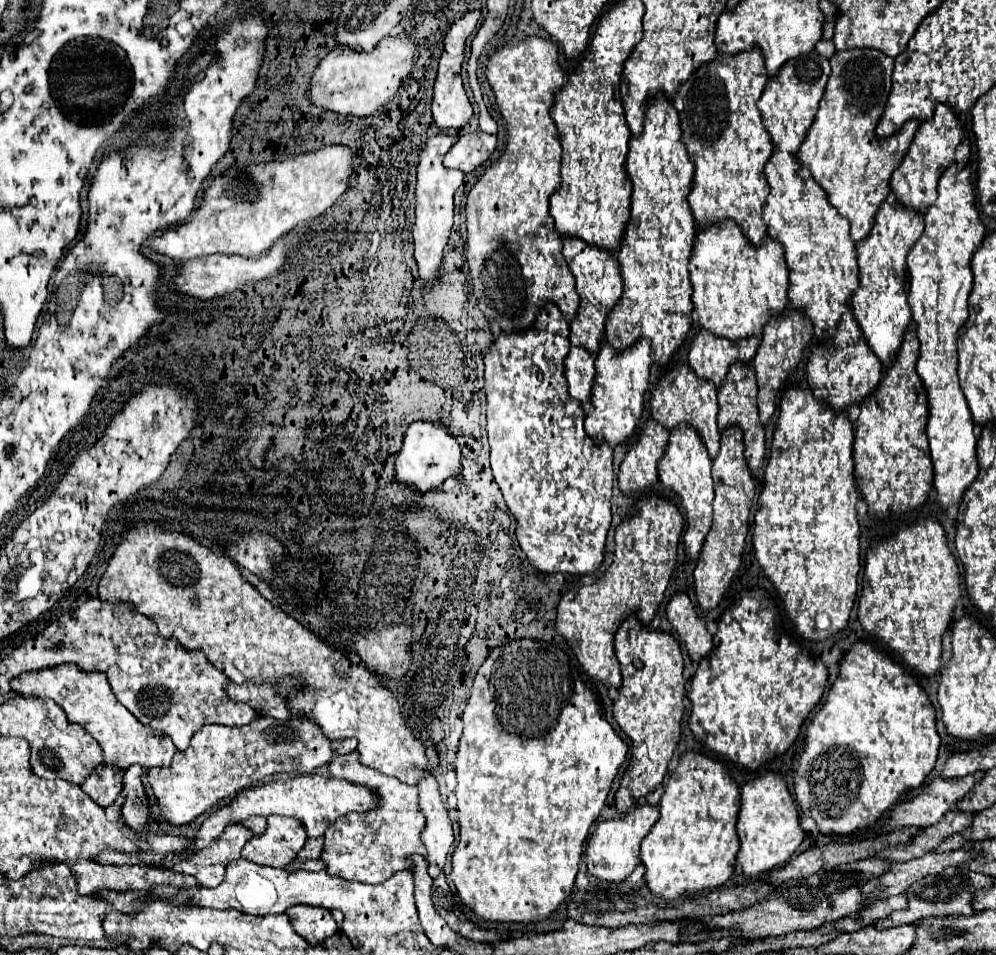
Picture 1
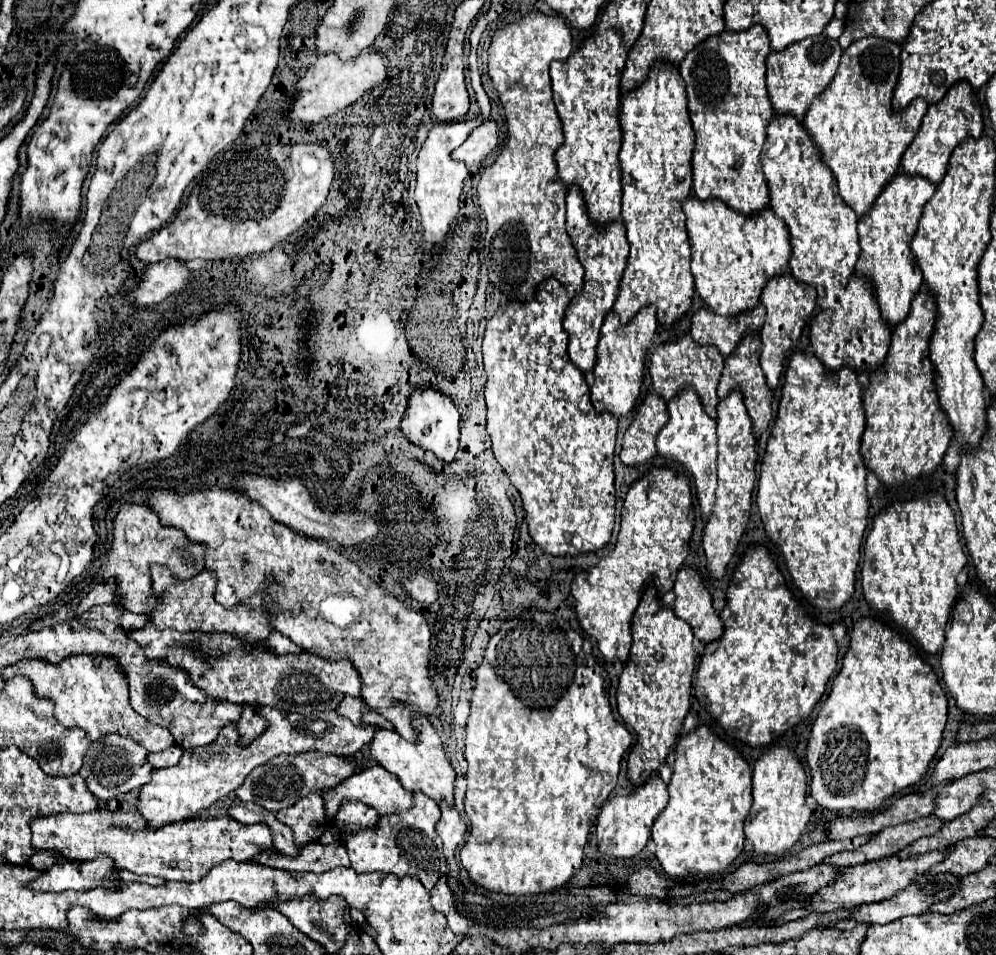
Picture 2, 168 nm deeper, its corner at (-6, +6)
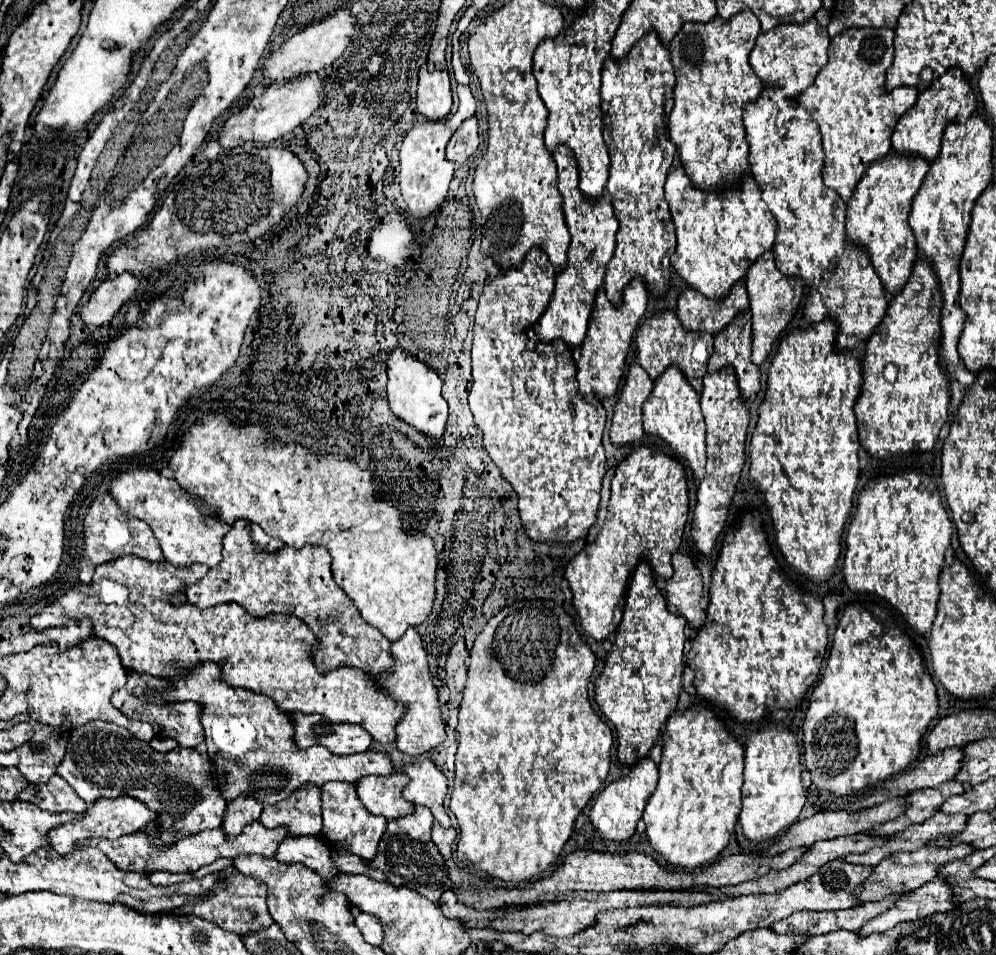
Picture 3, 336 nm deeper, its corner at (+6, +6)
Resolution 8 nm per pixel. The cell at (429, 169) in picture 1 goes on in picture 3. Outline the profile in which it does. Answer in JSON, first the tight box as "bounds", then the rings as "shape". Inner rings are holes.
{"bounds":[400,86,476,220],"shape":[[[458,86],[458,100],[460,100],[460,106],[458,106],[456,114],[448,116],[442,122],[416,124],[412,130],[408,130],[404,144],[400,148],[400,188],[402,188],[404,202],[408,204],[408,212],[416,220],[428,218],[436,208],[442,206],[442,202],[448,194],[448,186],[454,176],[454,162],[448,162],[444,156],[446,144],[448,144],[450,136],[458,130],[458,126],[466,118],[474,116],[474,112],[476,112],[476,100],[468,86]]]}

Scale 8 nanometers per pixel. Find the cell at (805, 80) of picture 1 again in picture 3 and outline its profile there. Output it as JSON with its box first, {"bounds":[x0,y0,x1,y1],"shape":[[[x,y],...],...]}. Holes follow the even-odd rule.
{"bounds":[750,18,830,100],"shape":[[[814,18],[806,20],[804,24],[780,24],[758,36],[750,52],[750,66],[766,88],[780,88],[786,98],[794,100],[814,82],[816,74],[826,64],[828,44],[830,36],[826,28]]]}

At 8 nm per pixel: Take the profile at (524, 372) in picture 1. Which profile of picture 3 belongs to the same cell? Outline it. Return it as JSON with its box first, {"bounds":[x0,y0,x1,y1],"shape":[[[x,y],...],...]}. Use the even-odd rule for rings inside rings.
{"bounds":[468,248,606,542],"shape":[[[532,248],[520,268],[502,270],[486,284],[476,310],[472,344],[474,386],[468,396],[470,410],[484,436],[484,448],[516,490],[520,522],[526,536],[534,542],[574,542],[584,538],[598,518],[600,484],[606,472],[602,448],[606,412],[600,400],[584,398],[578,392],[572,350],[562,340],[546,344],[534,334],[534,322],[552,298],[554,278],[556,270],[546,252]]]}

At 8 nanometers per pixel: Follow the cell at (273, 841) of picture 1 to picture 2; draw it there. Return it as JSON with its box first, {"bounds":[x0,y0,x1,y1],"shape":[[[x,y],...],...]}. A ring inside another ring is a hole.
{"bounds":[276,792,328,844],"shape":[[[312,792],[294,806],[276,812],[276,818],[294,830],[300,844],[316,842],[328,830],[328,814],[320,792]]]}

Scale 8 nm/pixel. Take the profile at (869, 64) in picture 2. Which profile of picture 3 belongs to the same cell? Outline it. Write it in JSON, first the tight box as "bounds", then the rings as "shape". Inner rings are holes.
{"bounds":[798,28,918,202],"shape":[[[850,28],[842,32],[840,36],[832,38],[830,50],[828,50],[828,62],[826,66],[818,72],[814,84],[806,88],[798,96],[798,104],[810,112],[810,116],[818,122],[820,134],[822,134],[822,144],[824,144],[824,170],[822,178],[828,188],[834,188],[844,202],[850,200],[858,180],[866,172],[866,168],[874,162],[884,158],[890,148],[892,148],[892,132],[898,122],[898,118],[914,106],[918,90],[909,88],[909,86],[900,86],[886,92],[884,90],[884,76],[886,70],[892,64],[892,38],[894,30],[890,28]]]}

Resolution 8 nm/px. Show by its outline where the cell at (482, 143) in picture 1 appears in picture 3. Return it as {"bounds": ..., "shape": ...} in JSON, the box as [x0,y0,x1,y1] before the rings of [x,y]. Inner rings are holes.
{"bounds":[446,116,480,164],"shape":[[[475,116],[462,122],[462,126],[452,134],[448,148],[446,148],[446,158],[458,164],[464,164],[478,148],[480,136],[478,136],[478,120]]]}

